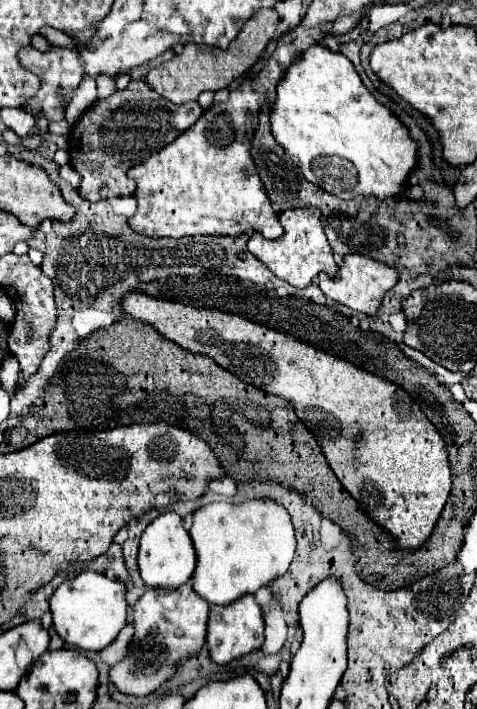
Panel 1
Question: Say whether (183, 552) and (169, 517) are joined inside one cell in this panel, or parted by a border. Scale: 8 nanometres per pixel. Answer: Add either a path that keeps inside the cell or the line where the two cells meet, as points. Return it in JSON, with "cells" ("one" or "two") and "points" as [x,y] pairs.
{"cells":"one","points":[[175,535]]}

